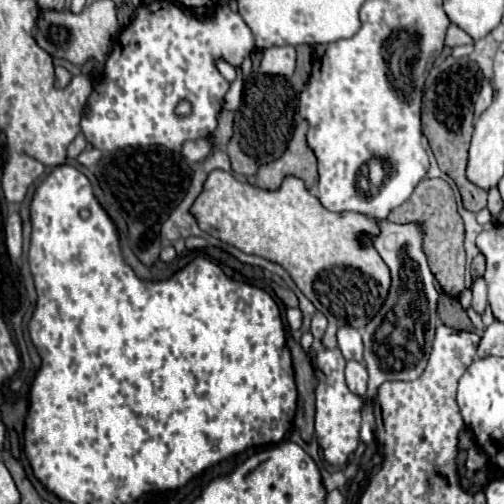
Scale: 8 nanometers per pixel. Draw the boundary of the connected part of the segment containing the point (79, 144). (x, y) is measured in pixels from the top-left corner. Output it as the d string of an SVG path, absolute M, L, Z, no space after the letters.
M79 133L79 135L73 139L73 143L69 145L69 149L67 149L67 157L69 157L69 159L75 159L85 147L87 147L87 139L85 139L83 133Z

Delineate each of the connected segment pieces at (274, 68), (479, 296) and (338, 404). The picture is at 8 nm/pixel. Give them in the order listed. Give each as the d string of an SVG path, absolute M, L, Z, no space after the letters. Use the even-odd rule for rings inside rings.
M285 45L285 47L269 47L263 51L261 73L291 77L293 69L295 69L295 47Z
M475 277L471 291L473 291L473 301L471 301L473 309L477 313L483 313L485 307L487 307L487 283L485 283L485 279L483 277Z
M317 313L311 321L311 333L315 337L315 343L311 347L311 355L313 355L313 367L315 367L315 375L317 375L317 417L315 417L315 435L317 441L325 453L327 463L331 465L345 465L349 455L357 449L359 445L359 427L361 427L361 407L363 407L363 399L355 393L351 393L345 385L345 377L343 377L343 369L345 369L345 359L341 355L339 349L327 351L321 345L321 337L325 333L327 327L327 319L323 313Z

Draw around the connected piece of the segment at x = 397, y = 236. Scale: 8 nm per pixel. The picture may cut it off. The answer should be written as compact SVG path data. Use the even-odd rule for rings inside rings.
M383 221L375 249L391 271L391 291L383 307L377 311L375 319L371 319L361 331L365 343L365 365L369 373L369 399L373 399L377 387L383 381L409 381L417 379L425 371L437 327L439 299L435 277L427 265L427 255L423 251L421 223L395 225L391 221Z

